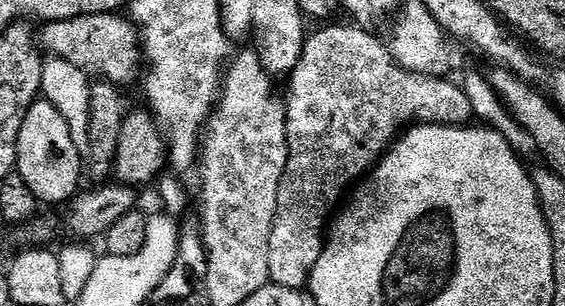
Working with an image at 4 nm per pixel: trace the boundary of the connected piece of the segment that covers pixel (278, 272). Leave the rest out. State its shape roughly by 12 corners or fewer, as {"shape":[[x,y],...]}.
{"shape":[[352,23],[306,36],[269,280],[308,286],[337,200],[414,123],[465,125],[456,80]]}

